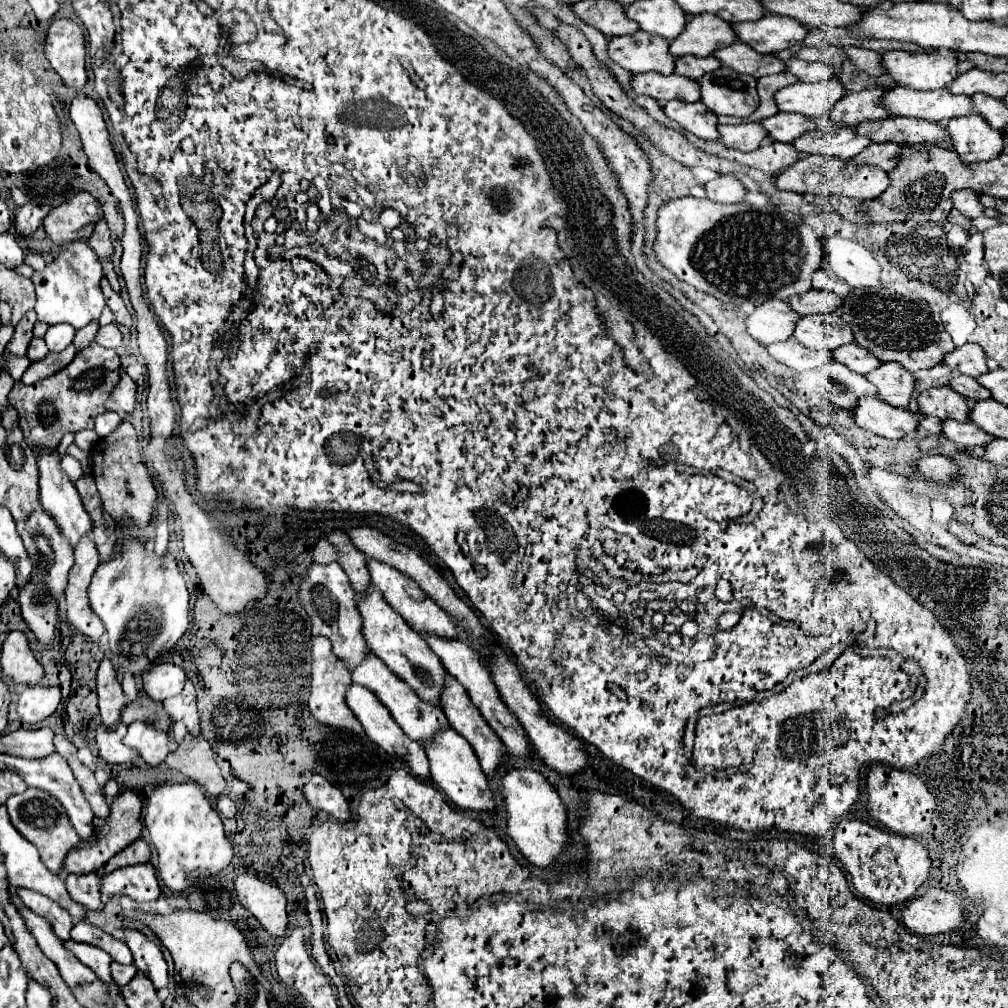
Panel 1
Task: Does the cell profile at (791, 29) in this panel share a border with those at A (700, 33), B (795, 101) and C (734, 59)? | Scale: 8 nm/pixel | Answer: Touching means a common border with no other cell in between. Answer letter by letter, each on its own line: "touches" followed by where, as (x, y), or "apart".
A: touches (735, 32)
B: apart
C: touches (755, 49)

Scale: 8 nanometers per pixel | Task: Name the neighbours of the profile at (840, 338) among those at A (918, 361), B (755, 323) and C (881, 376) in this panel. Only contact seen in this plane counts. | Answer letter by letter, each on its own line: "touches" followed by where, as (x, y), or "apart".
A: touches (848, 323)
B: touches (796, 325)
C: apart

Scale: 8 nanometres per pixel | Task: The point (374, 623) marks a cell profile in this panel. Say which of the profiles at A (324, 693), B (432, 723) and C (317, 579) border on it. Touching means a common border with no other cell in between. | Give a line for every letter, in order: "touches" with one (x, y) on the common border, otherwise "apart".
A: apart
B: touches (404, 681)
C: touches (362, 625)

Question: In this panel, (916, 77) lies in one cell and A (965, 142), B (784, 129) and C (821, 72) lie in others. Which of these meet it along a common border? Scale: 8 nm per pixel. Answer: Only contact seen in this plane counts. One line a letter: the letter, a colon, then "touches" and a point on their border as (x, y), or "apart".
A: apart
B: apart
C: apart

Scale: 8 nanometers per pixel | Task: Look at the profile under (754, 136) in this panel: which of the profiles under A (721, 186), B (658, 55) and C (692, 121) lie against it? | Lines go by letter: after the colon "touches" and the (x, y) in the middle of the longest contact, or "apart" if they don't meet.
A: apart
B: apart
C: touches (719, 132)

